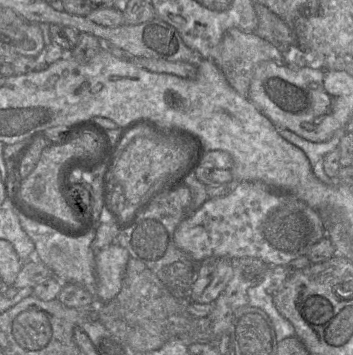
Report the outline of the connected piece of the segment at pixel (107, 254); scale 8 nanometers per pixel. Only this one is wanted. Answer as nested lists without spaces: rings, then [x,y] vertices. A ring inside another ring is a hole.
[[[112,243],[96,253],[97,299],[100,302],[108,303],[118,295],[130,258],[128,250],[117,243]]]

